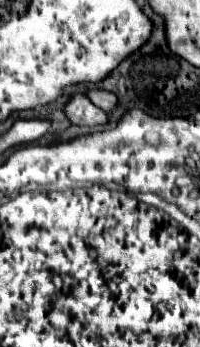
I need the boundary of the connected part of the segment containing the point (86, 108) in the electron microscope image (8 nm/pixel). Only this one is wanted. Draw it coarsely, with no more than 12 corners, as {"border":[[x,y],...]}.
{"border":[[73,95],[65,113],[75,125],[107,125],[87,95]]}

